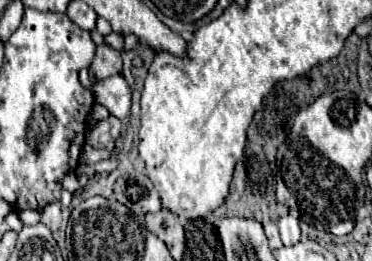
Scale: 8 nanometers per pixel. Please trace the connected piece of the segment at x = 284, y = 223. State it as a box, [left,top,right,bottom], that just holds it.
[278,197,301,245]

